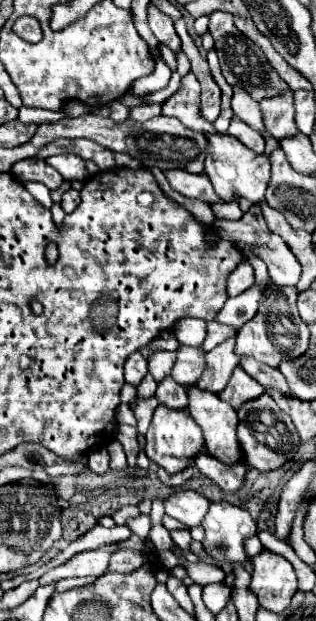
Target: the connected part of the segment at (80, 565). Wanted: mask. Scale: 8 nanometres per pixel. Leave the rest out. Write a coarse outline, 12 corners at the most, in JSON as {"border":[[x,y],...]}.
{"border":[[118,545],[74,555],[40,577],[40,585],[66,577],[100,577]]}

